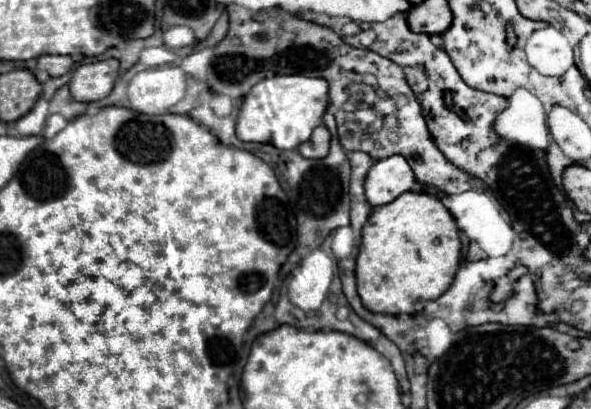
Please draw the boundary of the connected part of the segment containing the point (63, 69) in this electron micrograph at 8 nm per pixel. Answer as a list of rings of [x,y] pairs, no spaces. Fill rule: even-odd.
[[[40,55],[38,57],[38,69],[48,71],[50,77],[66,75],[72,69],[72,65],[74,65],[72,57],[64,57],[64,55]]]

